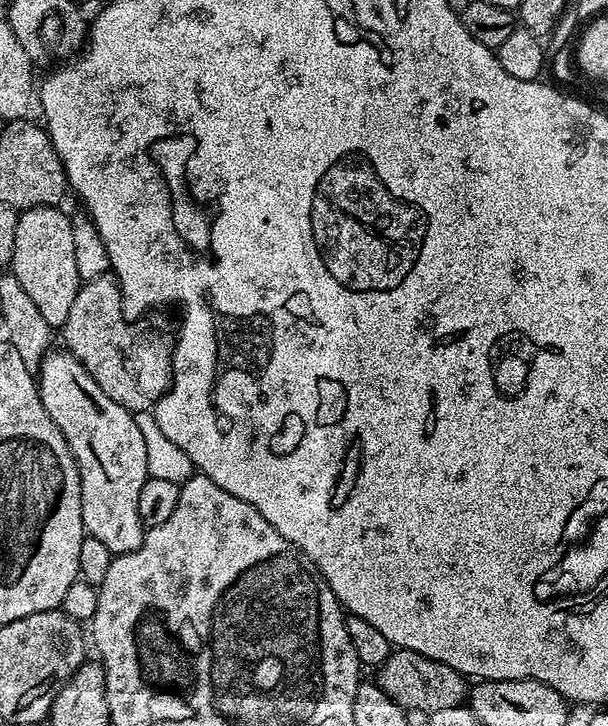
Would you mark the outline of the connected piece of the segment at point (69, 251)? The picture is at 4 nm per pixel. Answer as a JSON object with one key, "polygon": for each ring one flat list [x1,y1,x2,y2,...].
{"polygon":[[56,206,26,208,20,212,18,230,14,230,14,254,10,272,16,276,35,308,46,318,53,330,63,329,74,294,78,294,82,279,74,258,72,221,69,214]]}

